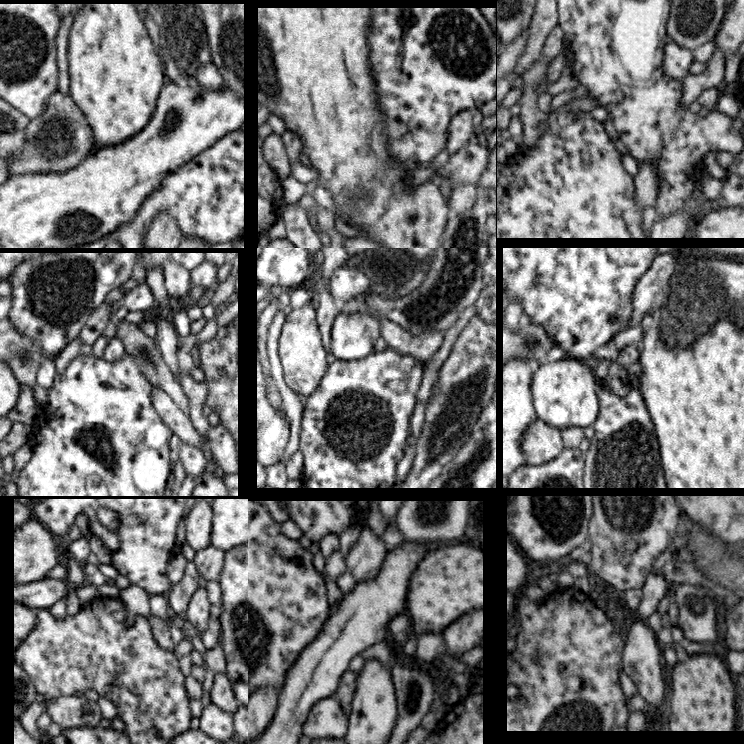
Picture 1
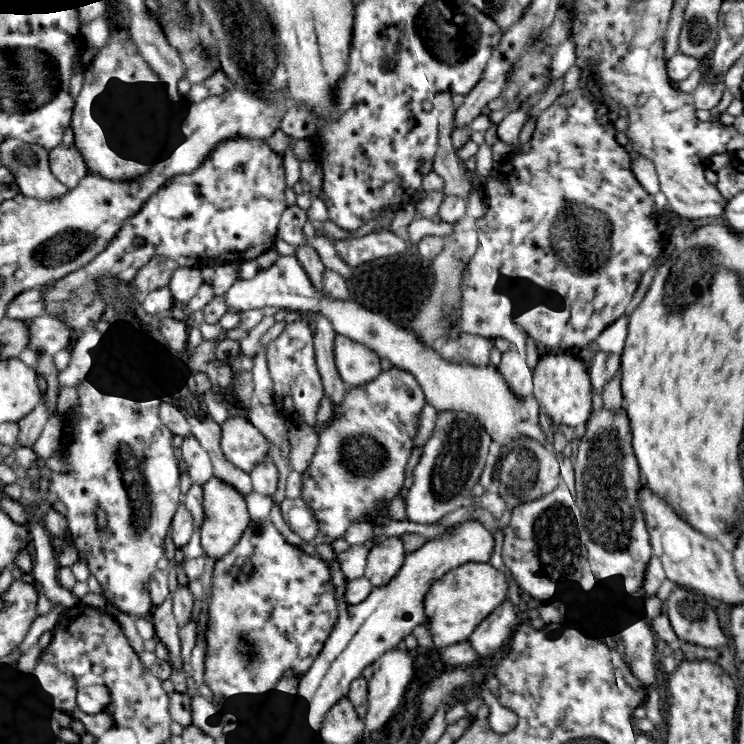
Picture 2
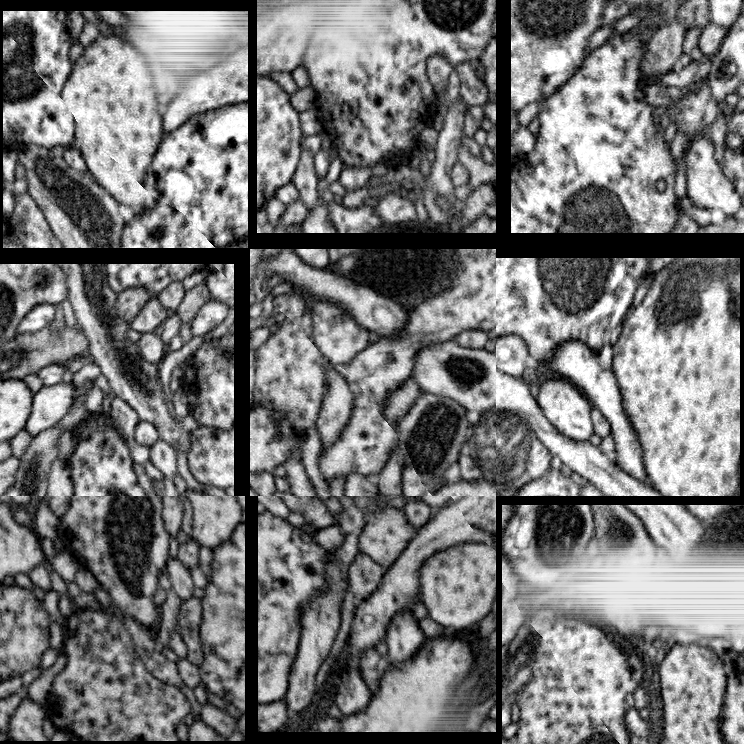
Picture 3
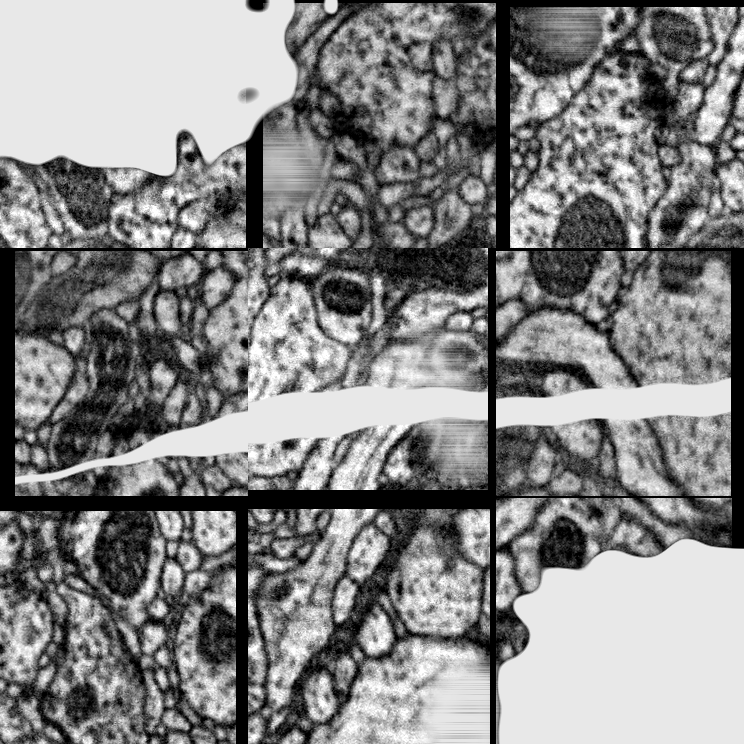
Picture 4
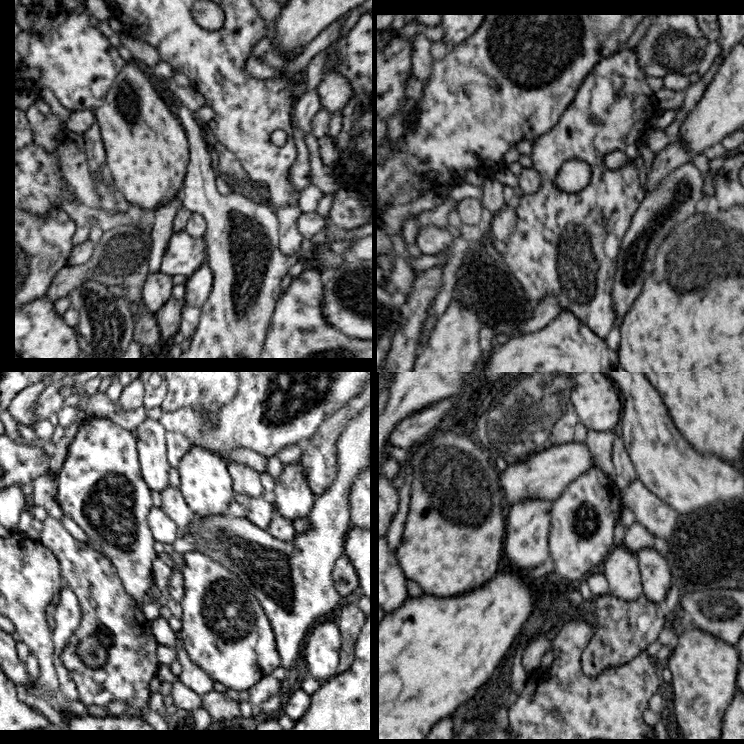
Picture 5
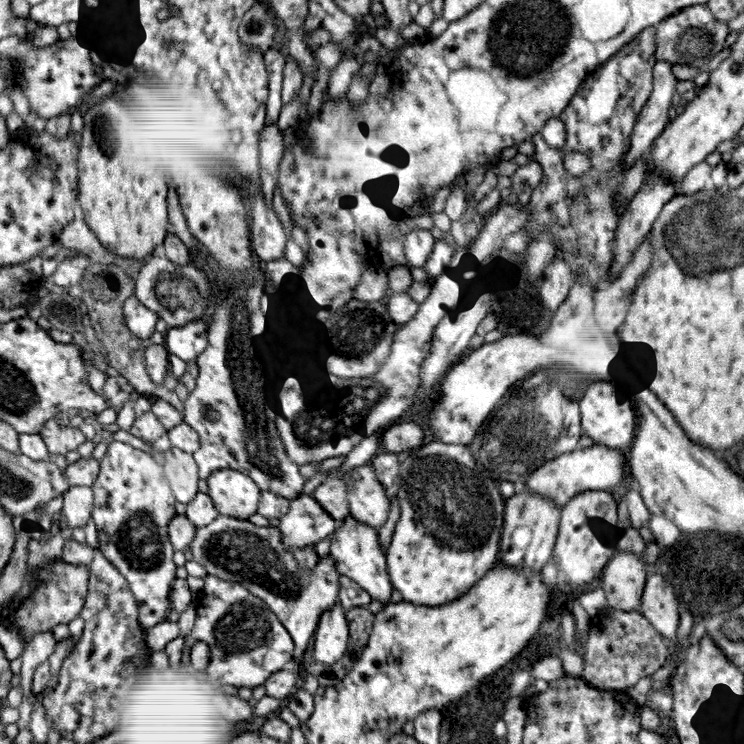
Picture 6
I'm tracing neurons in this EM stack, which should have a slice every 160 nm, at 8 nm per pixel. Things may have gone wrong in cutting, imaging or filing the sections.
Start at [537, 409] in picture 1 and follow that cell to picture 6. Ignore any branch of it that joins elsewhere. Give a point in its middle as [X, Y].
[606, 414]

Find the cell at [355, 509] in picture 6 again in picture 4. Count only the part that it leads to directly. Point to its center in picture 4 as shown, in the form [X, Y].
[368, 549]

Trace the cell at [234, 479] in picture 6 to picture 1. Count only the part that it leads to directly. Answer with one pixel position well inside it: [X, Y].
[233, 513]

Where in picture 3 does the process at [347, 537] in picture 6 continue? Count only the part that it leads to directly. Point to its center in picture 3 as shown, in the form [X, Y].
[404, 639]

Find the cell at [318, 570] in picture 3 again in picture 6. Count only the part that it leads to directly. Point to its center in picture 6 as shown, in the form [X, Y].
[248, 643]

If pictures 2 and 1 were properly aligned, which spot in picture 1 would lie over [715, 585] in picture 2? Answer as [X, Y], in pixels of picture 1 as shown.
[731, 578]

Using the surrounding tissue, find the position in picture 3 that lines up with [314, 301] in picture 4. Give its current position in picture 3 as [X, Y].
[309, 317]

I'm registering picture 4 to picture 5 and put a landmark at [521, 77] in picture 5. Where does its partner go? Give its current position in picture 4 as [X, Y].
[535, 67]

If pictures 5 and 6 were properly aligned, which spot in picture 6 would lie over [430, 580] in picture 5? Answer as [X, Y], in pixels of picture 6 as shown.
[420, 592]

